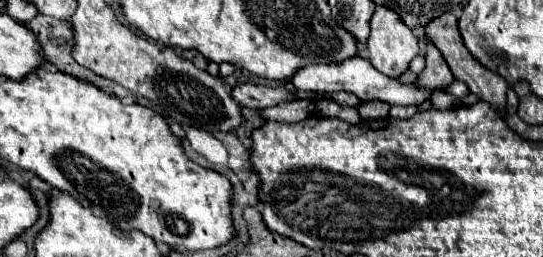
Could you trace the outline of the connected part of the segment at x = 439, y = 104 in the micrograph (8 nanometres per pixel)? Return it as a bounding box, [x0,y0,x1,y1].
[431,91,459,109]

